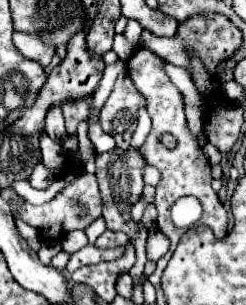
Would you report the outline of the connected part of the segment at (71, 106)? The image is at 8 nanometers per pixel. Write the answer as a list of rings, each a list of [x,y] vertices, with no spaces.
[[[77,98],[77,100],[65,100],[61,104],[61,110],[63,110],[63,116],[65,116],[65,124],[67,124],[67,132],[69,134],[75,134],[77,132],[77,124],[81,120],[87,120],[89,116],[89,106],[83,98]]]

